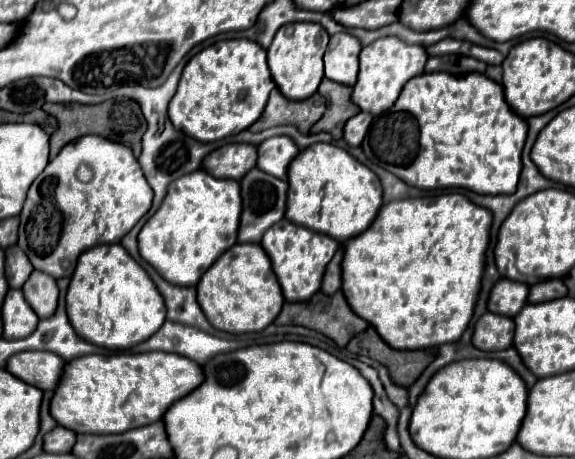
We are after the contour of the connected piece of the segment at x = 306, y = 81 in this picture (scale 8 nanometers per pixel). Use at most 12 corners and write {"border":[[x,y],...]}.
{"border":[[284,24],[268,48],[278,90],[292,100],[324,78],[328,32]]}

